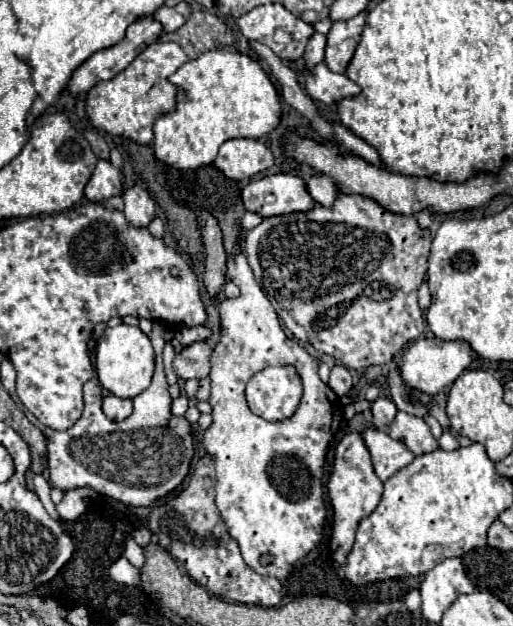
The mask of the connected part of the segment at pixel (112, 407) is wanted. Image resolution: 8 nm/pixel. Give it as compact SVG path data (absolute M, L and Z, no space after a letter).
M107 395L103 399L103 413L111 421L123 421L131 415L131 411L133 411L131 399L121 399L121 397L115 397L115 395Z

